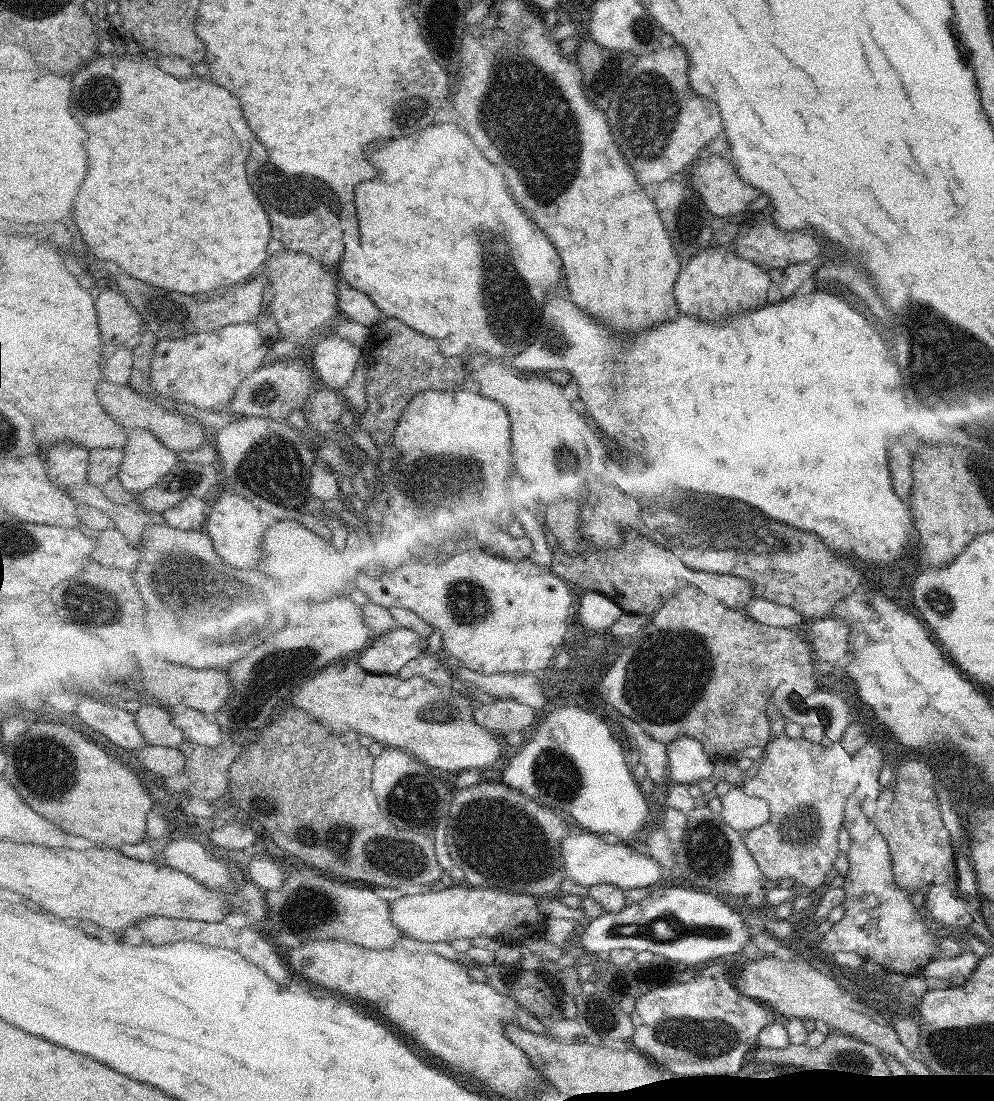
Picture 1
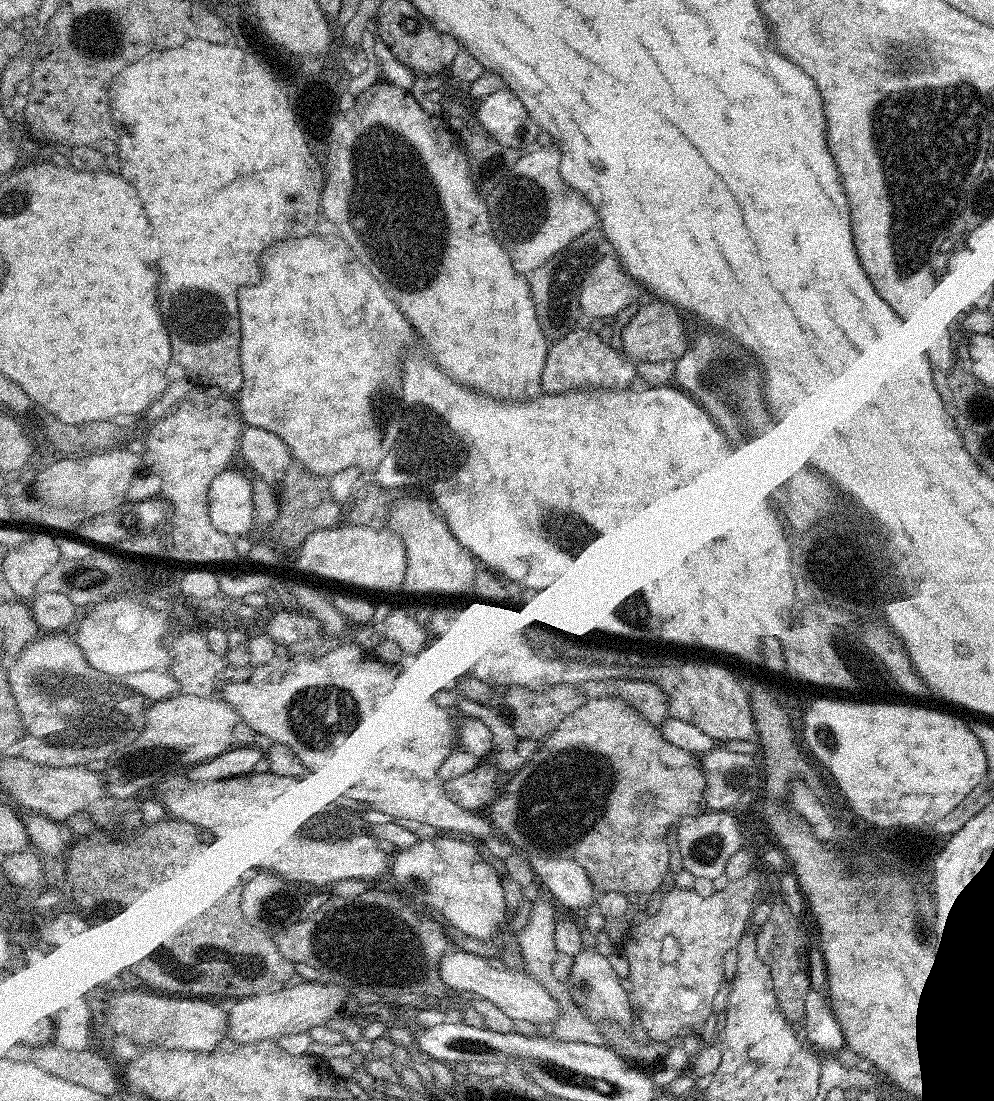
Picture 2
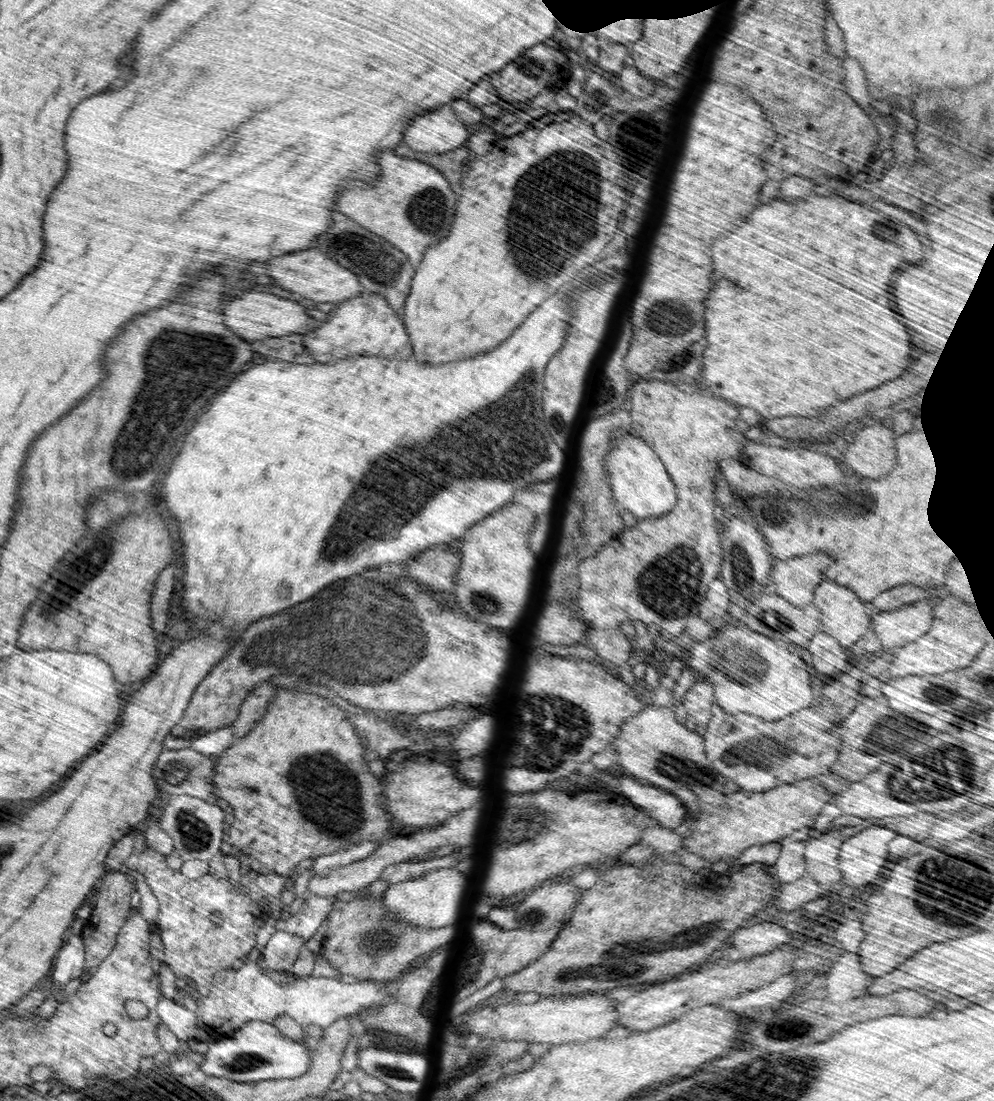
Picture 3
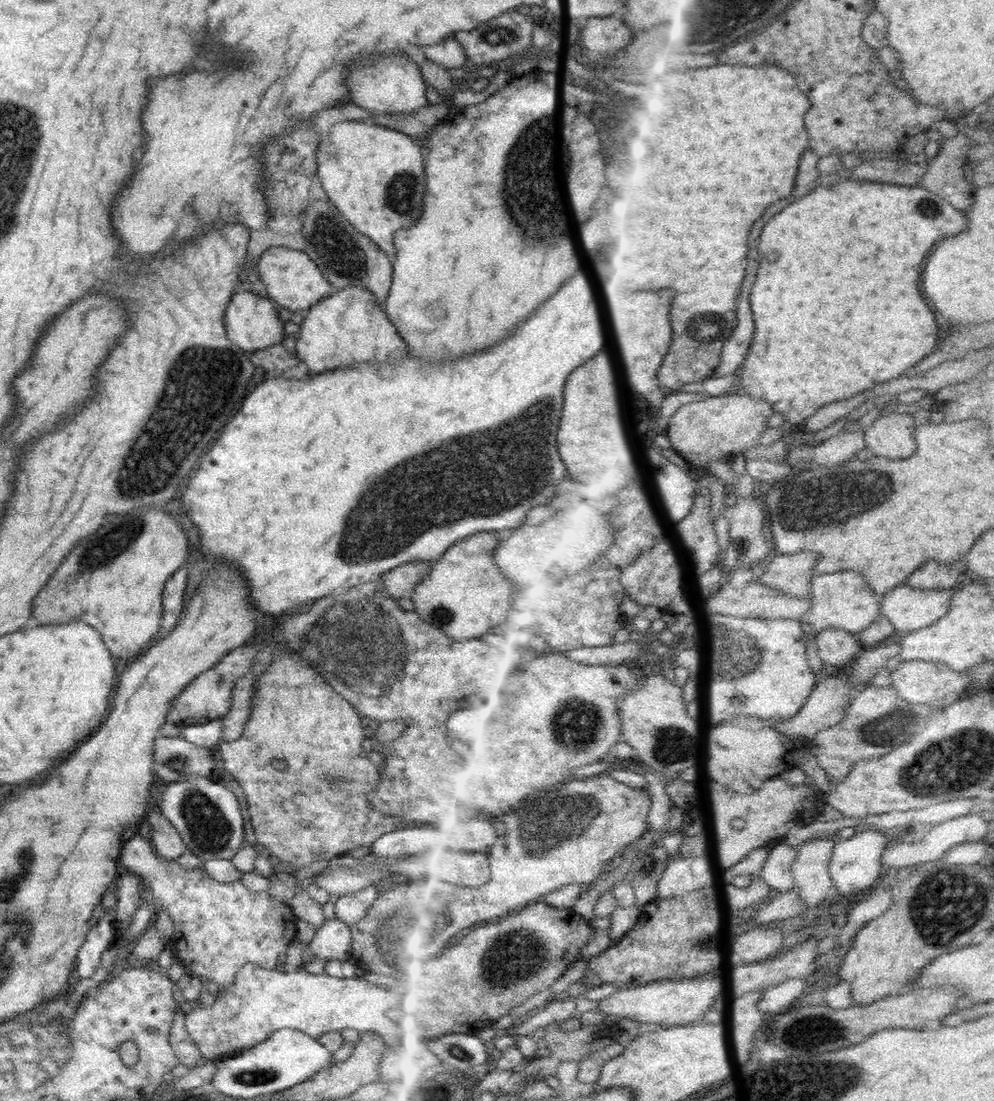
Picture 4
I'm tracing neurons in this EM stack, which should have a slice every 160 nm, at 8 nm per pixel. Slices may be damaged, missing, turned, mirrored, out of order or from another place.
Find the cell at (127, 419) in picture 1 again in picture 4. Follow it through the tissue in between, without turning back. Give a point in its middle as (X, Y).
(791, 574)

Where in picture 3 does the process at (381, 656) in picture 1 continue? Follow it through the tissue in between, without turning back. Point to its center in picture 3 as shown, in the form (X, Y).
(664, 808)

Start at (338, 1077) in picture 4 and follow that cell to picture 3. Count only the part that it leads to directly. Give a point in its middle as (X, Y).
(326, 1062)

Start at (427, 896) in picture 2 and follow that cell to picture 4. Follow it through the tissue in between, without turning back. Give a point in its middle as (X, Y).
(466, 868)

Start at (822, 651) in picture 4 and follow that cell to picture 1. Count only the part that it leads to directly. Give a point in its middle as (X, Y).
(188, 515)

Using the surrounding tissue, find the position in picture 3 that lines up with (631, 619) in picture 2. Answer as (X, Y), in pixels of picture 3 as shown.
(331, 561)

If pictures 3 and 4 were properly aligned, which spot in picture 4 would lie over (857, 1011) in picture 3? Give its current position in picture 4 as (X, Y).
(850, 1027)

